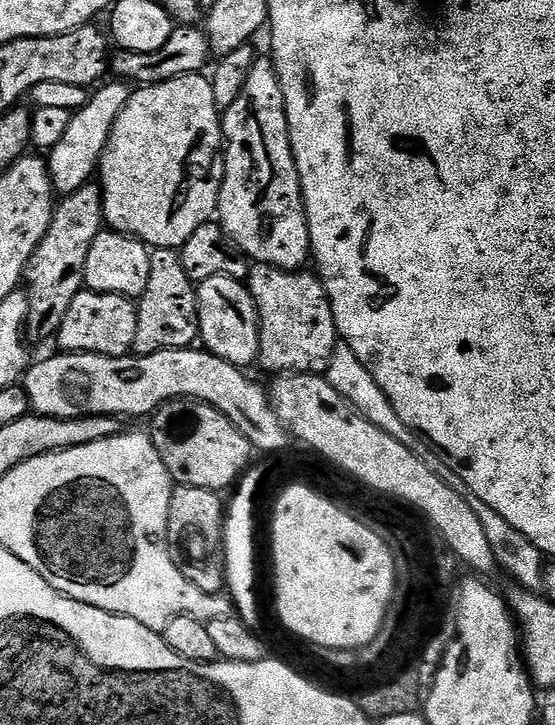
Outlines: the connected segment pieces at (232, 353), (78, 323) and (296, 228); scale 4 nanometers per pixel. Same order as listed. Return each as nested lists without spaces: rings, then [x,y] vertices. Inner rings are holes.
[[[229,276],[206,278],[199,281],[196,297],[199,339],[203,347],[241,370],[247,369],[247,364],[255,365],[260,359],[260,319],[256,316],[256,303],[248,293],[247,283]]]
[[[82,290],[70,302],[66,310],[66,318],[62,318],[62,326],[54,337],[61,353],[85,352],[100,354],[110,358],[126,356],[132,352],[134,334],[138,334],[137,301],[122,294],[102,294]]]
[[[258,58],[254,62],[254,70],[250,70],[250,78],[246,78],[246,86],[242,86],[242,94],[238,94],[238,98],[234,98],[234,106],[230,106],[223,113],[222,127],[224,130],[226,147],[222,152],[224,177],[220,183],[220,202],[218,205],[218,223],[220,227],[223,228],[225,234],[239,246],[240,251],[248,257],[249,261],[258,264],[269,264],[275,268],[286,268],[289,270],[303,269],[305,265],[307,265],[304,263],[309,263],[312,243],[310,242],[308,219],[304,213],[304,195],[300,193],[300,179],[298,178],[298,170],[296,169],[294,154],[292,153],[290,138],[288,137],[288,123],[286,122],[282,86],[280,85],[280,79],[276,76],[276,66],[272,63],[271,59]]]

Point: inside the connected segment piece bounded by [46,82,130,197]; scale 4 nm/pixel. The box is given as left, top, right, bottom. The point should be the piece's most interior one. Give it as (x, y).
(75, 161)

